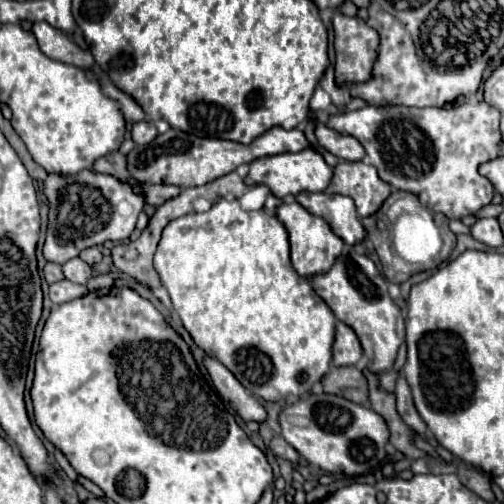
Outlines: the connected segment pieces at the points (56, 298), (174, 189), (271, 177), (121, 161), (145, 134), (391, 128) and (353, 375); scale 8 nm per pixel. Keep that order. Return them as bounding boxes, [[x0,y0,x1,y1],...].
[[50,280,88,304],[142,184,180,206],[244,148,332,198],[94,150,128,180],[132,122,158,144],[328,102,502,220],[322,366,368,406]]

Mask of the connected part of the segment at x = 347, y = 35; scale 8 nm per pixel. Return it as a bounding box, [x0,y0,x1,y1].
[332,14,378,84]

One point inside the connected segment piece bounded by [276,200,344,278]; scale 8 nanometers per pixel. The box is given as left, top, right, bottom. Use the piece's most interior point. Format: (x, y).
(313, 246)

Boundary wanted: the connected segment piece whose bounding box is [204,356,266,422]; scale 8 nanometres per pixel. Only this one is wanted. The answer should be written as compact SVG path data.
M206 356L204 366L208 368L212 384L218 390L218 394L222 396L222 400L228 402L244 422L248 422L248 420L264 422L266 420L264 406L252 394L246 392L246 388L234 378L234 374L224 364Z

